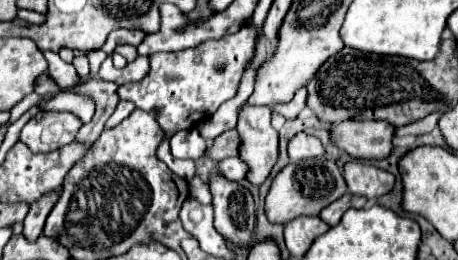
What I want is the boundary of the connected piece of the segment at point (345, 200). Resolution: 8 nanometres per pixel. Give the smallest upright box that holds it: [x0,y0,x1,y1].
[318,194,366,226]

